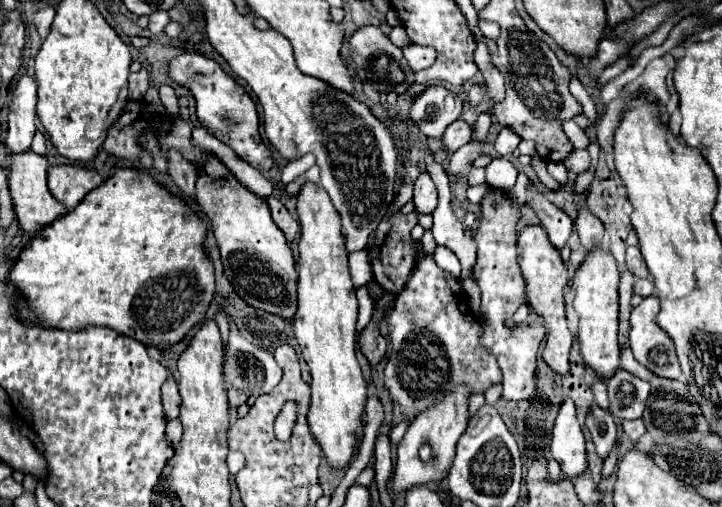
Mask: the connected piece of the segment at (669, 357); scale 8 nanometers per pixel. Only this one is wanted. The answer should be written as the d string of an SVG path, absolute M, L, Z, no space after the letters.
M655 296L643 298L631 312L629 344L635 358L647 366L653 374L663 378L679 378L681 368L673 348L673 340L659 328L655 316L659 312L659 300Z

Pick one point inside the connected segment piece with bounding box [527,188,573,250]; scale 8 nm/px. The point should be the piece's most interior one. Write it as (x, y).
(557, 224)

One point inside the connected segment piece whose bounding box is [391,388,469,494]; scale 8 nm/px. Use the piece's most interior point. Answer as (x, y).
(441, 427)

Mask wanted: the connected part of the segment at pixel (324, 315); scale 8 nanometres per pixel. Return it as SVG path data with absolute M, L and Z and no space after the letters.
M305 182L297 192L297 216L301 224L299 304L293 316L293 332L311 372L311 410L307 418L329 466L343 468L353 458L367 398L367 384L355 354L357 298L349 274L341 216L327 192L313 182Z

